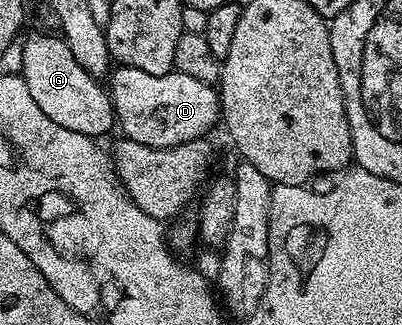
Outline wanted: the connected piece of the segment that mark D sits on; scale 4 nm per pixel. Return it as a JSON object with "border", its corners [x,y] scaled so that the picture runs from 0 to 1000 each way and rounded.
{"border":[[[299,203],[276,225],[276,246],[279,338],[289,348],[294,394],[308,403],[306,415],[316,428],[333,437],[353,437],[376,455],[430,455],[475,431],[500,428],[550,366],[540,274],[512,252],[493,252],[493,240],[473,240],[473,228],[453,228],[430,215],[400,234],[386,234],[363,228],[363,215]]]}

